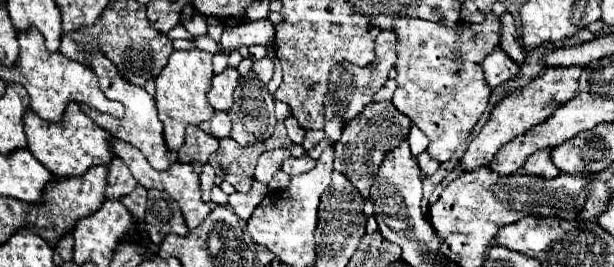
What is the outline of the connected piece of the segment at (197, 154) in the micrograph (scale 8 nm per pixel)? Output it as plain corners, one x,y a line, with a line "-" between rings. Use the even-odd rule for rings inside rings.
190,125
186,129
186,143
178,151
178,157
182,163
190,163
200,171
200,167
208,161
208,157
218,149
218,139
204,133
200,127

